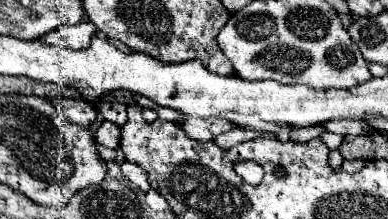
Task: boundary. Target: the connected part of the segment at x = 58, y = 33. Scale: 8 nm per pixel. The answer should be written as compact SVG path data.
M84 20L84 22L74 24L74 26L56 28L54 32L48 32L46 36L42 36L42 40L46 40L48 44L64 44L68 48L82 50L82 48L90 46L90 40L94 36L98 36L98 30L94 28L94 24Z

